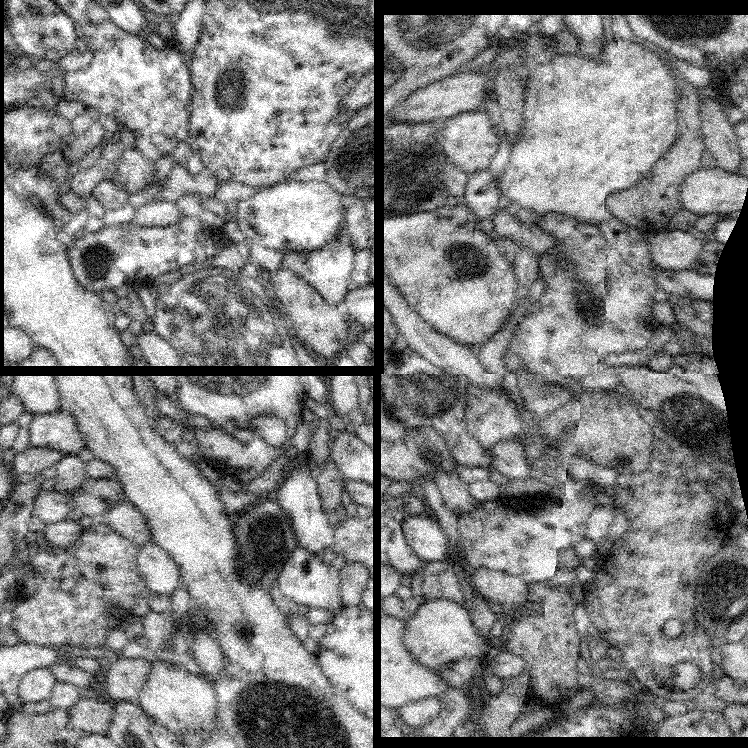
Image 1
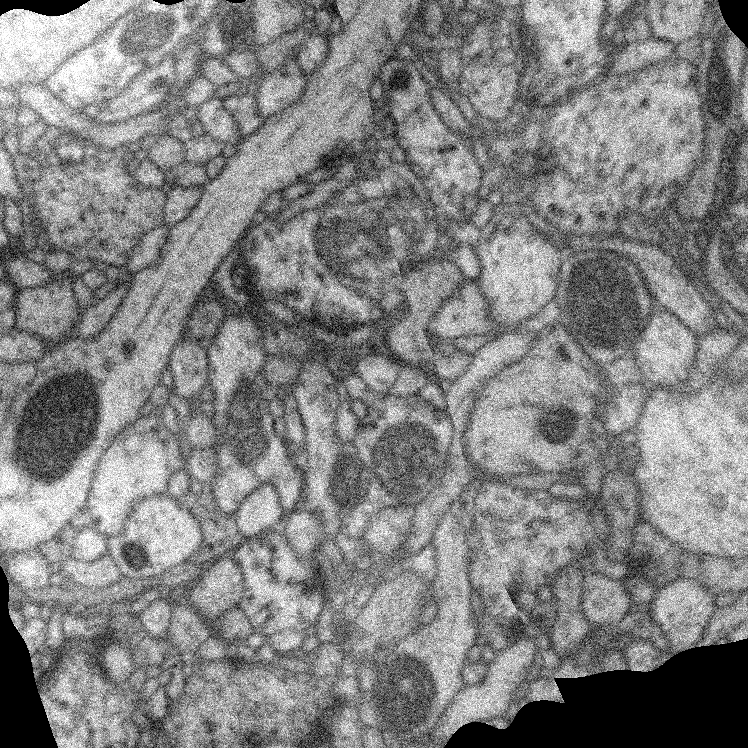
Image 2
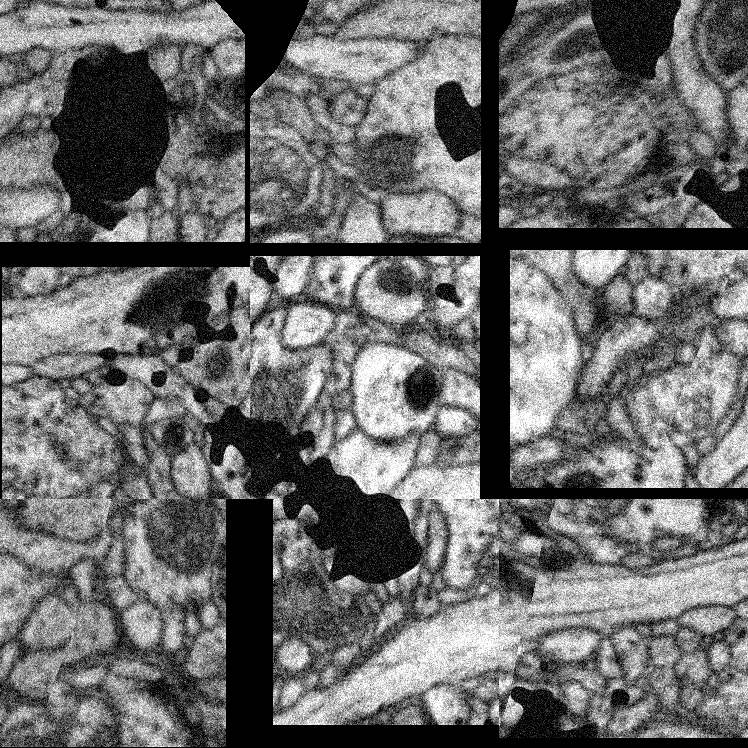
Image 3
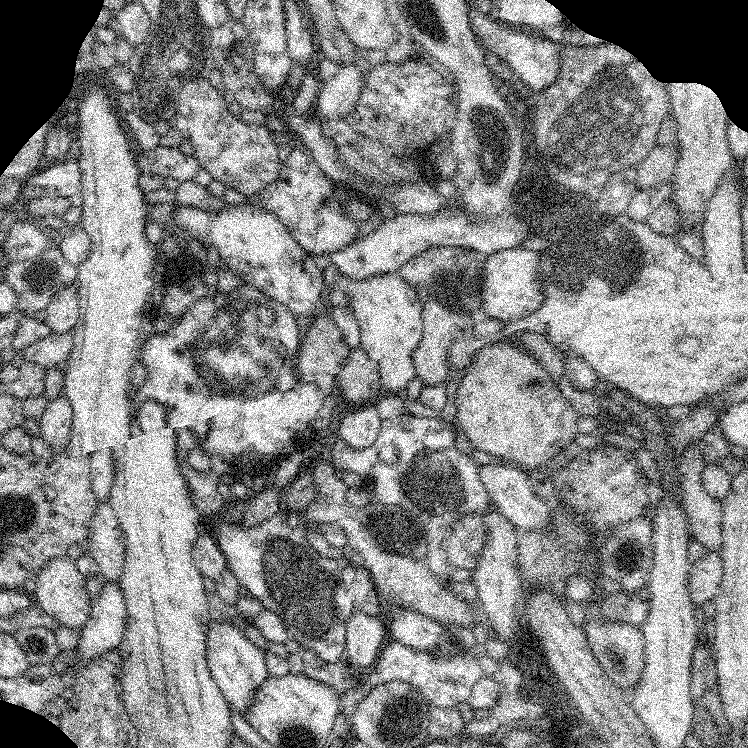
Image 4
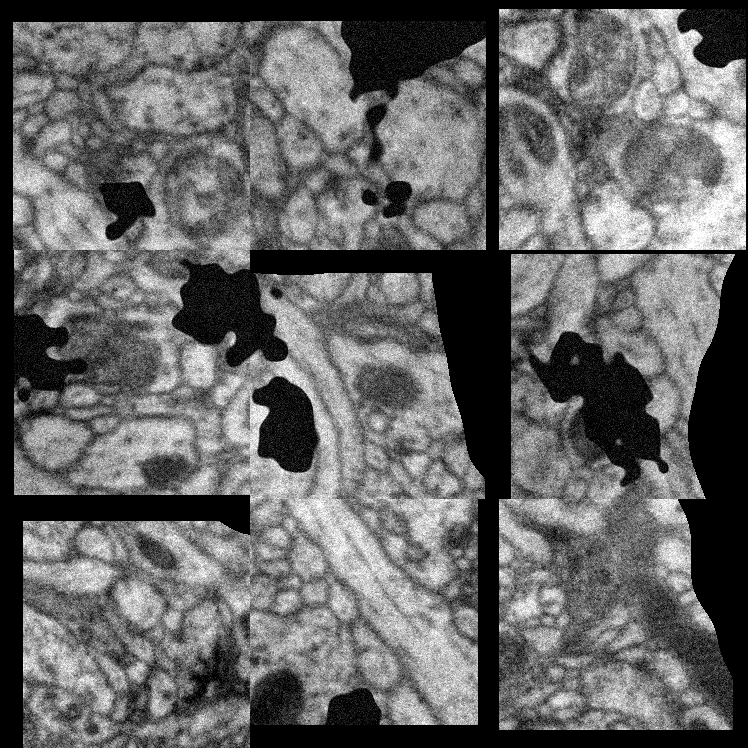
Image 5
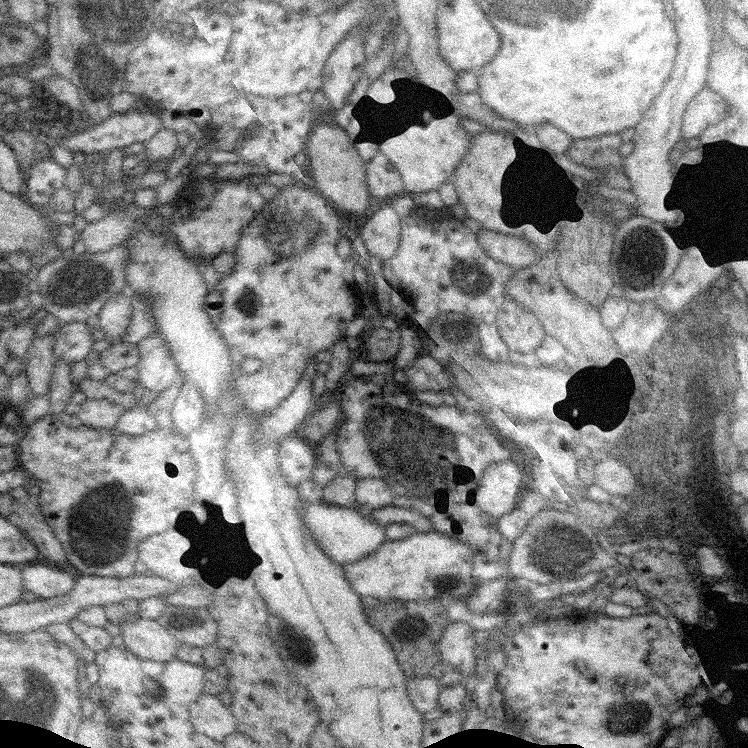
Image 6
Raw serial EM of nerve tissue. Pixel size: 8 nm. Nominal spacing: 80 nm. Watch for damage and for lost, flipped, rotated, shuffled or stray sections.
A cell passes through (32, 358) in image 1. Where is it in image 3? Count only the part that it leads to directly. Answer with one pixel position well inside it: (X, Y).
(564, 645)

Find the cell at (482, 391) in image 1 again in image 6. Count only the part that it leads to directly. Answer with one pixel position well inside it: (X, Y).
(519, 329)

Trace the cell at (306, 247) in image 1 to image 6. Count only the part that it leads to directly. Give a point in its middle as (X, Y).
(424, 143)

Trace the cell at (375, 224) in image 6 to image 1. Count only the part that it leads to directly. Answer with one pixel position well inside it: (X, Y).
(344, 392)

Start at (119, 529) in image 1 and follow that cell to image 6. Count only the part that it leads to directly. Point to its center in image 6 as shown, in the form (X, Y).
(156, 373)

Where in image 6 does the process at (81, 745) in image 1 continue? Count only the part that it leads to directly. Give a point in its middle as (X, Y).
(145, 639)

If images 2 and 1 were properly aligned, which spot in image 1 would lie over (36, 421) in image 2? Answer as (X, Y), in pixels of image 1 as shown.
(276, 745)

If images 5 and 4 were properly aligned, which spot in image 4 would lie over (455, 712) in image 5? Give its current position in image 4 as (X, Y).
(146, 621)

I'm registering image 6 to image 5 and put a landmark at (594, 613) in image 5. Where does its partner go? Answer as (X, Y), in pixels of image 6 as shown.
(647, 500)

